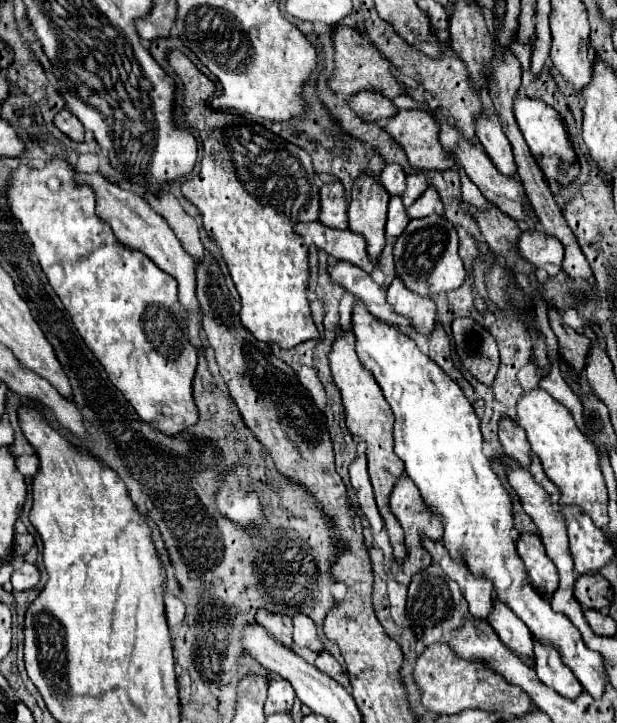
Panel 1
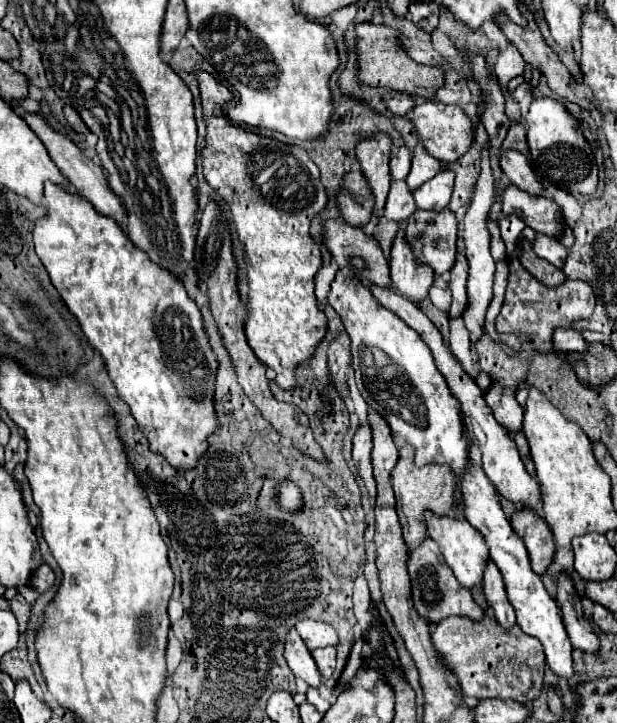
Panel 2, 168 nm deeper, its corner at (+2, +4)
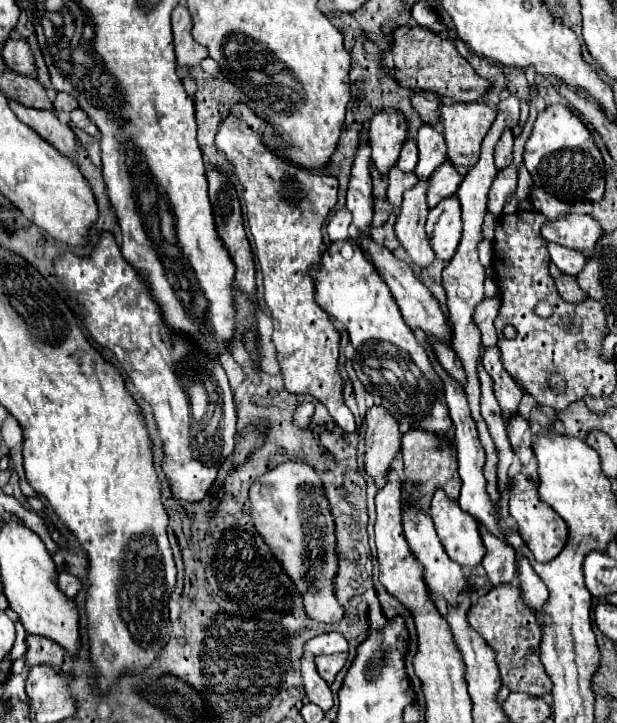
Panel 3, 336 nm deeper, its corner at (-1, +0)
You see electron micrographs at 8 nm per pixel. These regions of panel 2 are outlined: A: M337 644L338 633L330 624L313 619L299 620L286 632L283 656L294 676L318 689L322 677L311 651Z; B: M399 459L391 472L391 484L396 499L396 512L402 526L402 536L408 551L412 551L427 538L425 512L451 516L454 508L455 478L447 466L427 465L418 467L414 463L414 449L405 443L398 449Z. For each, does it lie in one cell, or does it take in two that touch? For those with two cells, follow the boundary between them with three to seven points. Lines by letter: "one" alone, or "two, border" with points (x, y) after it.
A: two, border (294, 627), (301, 639), (310, 651)
B: one

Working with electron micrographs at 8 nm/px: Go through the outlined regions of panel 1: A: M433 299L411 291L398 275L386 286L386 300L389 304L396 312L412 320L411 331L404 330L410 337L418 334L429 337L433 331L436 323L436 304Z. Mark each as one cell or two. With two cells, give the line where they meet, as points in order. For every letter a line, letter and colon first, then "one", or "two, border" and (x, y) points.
A: one

